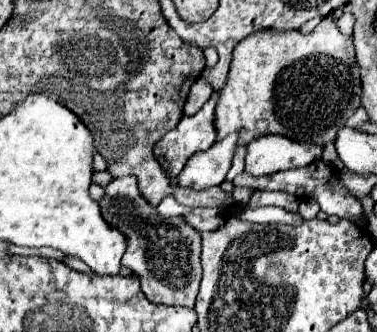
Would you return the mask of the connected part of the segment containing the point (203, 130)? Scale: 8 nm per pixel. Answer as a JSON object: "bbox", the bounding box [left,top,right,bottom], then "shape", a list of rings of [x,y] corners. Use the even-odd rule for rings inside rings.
{"bbox":[155,92,219,174],"shape":[[[213,92],[209,102],[205,102],[197,114],[183,116],[181,122],[155,144],[155,152],[169,160],[173,174],[179,174],[183,170],[191,154],[199,150],[207,150],[215,142],[217,102],[219,102],[219,92]]]}

